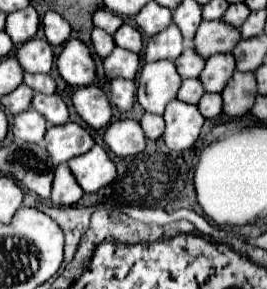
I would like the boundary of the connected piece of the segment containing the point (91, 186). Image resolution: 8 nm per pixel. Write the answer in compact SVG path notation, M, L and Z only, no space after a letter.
M95 145L81 157L73 157L69 161L69 167L85 193L95 193L101 187L113 183L113 179L117 177L117 167L113 159L99 145Z

